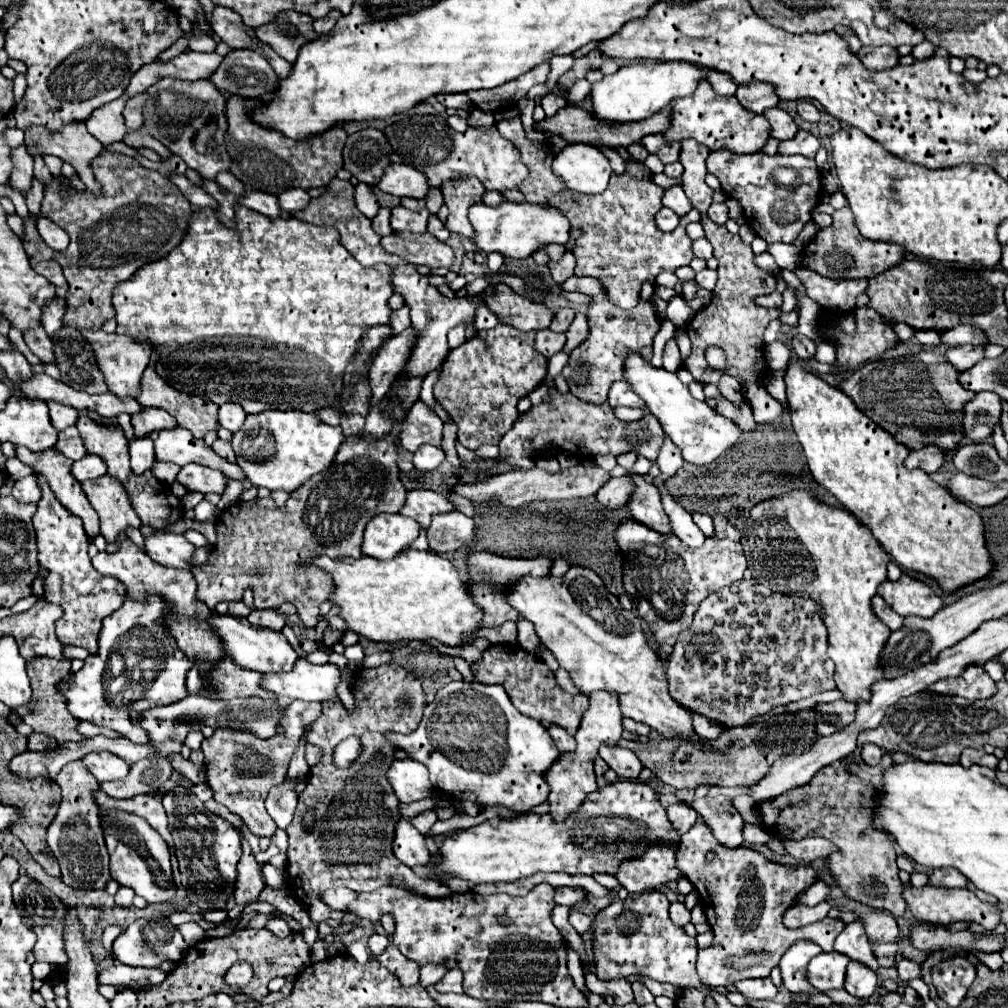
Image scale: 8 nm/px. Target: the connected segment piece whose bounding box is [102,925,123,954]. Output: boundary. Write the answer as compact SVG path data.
M109 926L107 927L102 935L102 942L103 946L107 951L109 951L111 954L113 954L113 942L114 940L122 933L122 929L119 928L119 926Z

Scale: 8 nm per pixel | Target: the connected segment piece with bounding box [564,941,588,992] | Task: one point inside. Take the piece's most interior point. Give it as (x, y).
(574, 965)

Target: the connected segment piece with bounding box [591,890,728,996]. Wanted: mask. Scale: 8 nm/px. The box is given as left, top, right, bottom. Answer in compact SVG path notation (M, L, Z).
M651 890L639 896L629 896L627 900L615 900L605 910L601 910L593 920L593 960L595 974L599 980L615 980L629 976L647 976L657 982L669 982L679 988L697 988L705 996L707 992L728 994L725 987L709 988L701 983L695 962L697 962L697 942L687 936L685 930L671 922L669 900L663 892Z

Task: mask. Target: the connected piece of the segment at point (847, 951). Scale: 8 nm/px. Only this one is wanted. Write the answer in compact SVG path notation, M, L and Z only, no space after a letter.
M859 922L847 924L843 928L843 932L835 940L835 952L845 954L849 960L855 960L855 962L865 964L871 970L877 970L879 968L877 966L877 960L875 960L875 956L871 952L871 948L869 948L865 930L861 928Z

